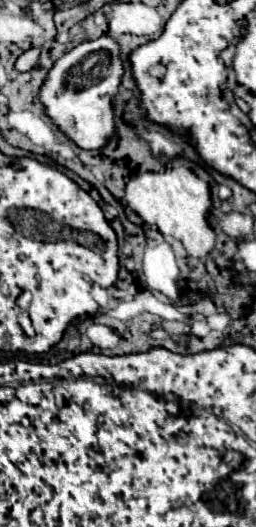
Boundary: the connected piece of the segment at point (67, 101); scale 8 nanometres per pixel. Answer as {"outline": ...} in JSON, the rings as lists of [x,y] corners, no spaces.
{"outline":[[[112,37],[84,41],[52,65],[38,91],[38,99],[52,123],[80,149],[100,149],[116,131],[110,101],[118,91],[122,73],[120,47]]]}

